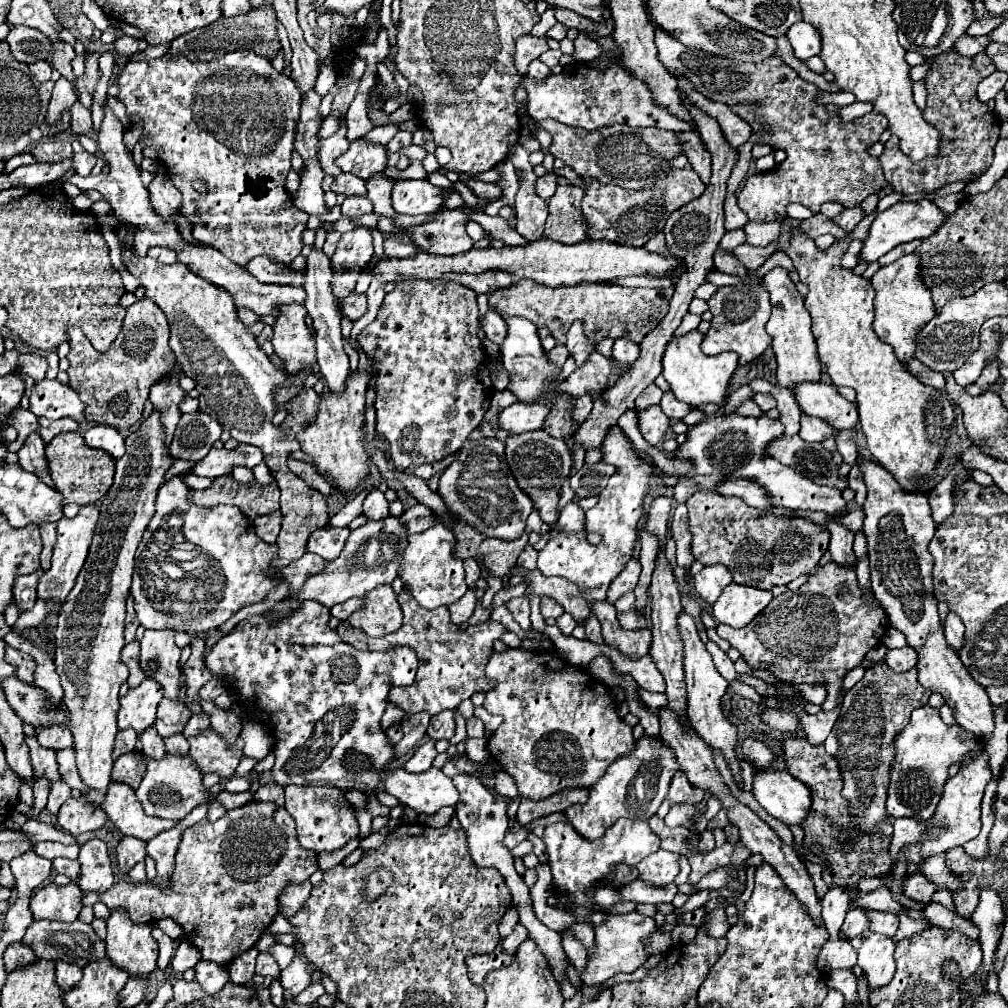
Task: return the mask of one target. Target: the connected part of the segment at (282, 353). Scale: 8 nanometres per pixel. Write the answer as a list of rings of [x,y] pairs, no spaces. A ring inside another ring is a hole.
[[[289,304],[281,308],[281,314],[273,326],[275,334],[271,342],[289,374],[297,374],[301,370],[309,372],[317,364],[313,334],[305,324],[305,316],[305,306]]]

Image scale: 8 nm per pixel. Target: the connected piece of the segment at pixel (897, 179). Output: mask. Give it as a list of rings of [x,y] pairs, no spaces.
[[[957,52],[953,54],[941,54],[935,58],[933,62],[933,68],[931,72],[925,76],[925,82],[927,82],[927,106],[925,106],[925,112],[923,112],[923,118],[933,124],[941,134],[941,150],[939,154],[933,158],[933,160],[925,160],[925,162],[911,162],[909,156],[903,156],[901,150],[899,150],[899,144],[897,144],[897,138],[891,136],[887,140],[887,144],[883,146],[883,154],[881,154],[881,166],[883,166],[883,172],[885,172],[885,180],[889,186],[893,186],[895,192],[899,194],[917,194],[917,192],[931,192],[935,188],[941,188],[949,182],[959,182],[963,180],[965,184],[973,182],[975,178],[979,178],[983,172],[987,172],[987,168],[991,166],[993,162],[993,148],[999,140],[999,118],[989,112],[987,104],[977,100],[977,84],[989,76],[993,72],[993,64],[991,64],[991,58],[985,56],[985,54],[979,54],[979,56],[973,56],[973,58],[965,58]]]

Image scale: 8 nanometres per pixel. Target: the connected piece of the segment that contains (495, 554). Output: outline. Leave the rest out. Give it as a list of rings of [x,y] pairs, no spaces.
[[[457,522],[453,526],[453,534],[457,538],[455,556],[465,558],[481,558],[483,564],[491,570],[493,576],[501,576],[503,584],[509,580],[509,568],[515,564],[517,556],[525,550],[529,536],[523,534],[517,540],[499,540],[499,538],[487,538],[479,534],[475,528],[471,528],[465,522]]]

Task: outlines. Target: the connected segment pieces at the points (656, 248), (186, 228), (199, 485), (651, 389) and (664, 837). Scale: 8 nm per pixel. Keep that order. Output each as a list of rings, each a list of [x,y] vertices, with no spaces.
[[[657,232],[657,234],[653,236],[653,240],[645,242],[641,248],[649,248],[649,252],[661,252],[663,256],[673,256],[673,254],[665,248],[665,236],[663,236],[663,232]]]
[[[178,213],[178,214],[175,215],[175,219],[176,219],[178,228],[180,230],[183,238],[185,238],[185,240],[187,240],[188,242],[195,242],[195,244],[201,244],[201,246],[205,246],[205,244],[196,241],[192,237],[192,234],[191,234],[191,232],[192,232],[192,226],[188,222],[186,216],[184,216],[181,213]]]
[[[189,474],[189,476],[185,476],[185,482],[191,484],[193,490],[205,490],[205,488],[209,488],[209,486],[215,482],[215,478],[209,480],[209,478],[199,478],[199,476],[195,476],[195,474]]]
[[[651,384],[651,386],[647,386],[647,388],[639,394],[639,398],[635,400],[635,406],[637,406],[639,410],[645,410],[645,408],[649,408],[651,404],[659,404],[661,396],[663,396],[661,388],[655,386],[655,384]]]
[[[657,816],[649,818],[649,826],[653,828],[653,832],[657,832],[657,836],[661,838],[661,848],[675,852],[675,854],[685,854],[687,856],[687,848],[683,844],[683,840],[689,836],[689,830],[683,826],[677,828],[669,828],[665,826],[665,822]]]

